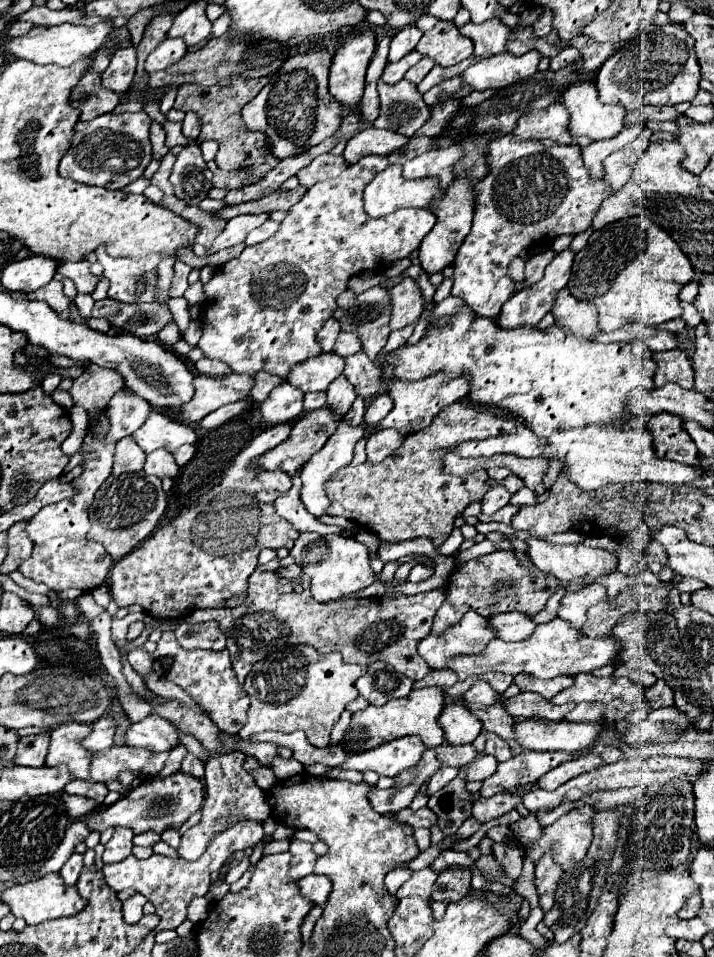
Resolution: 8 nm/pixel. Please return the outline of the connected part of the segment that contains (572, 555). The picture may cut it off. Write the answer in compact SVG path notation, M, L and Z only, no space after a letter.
M532 536L528 540L528 556L532 558L532 562L544 570L544 572L552 572L558 580L562 582L570 582L576 578L600 578L606 574L616 572L618 566L618 556L616 552L608 552L608 550L600 550L600 548L591 548L585 546L583 543L566 544L566 546L558 546L558 544L550 544L546 540L540 540L536 536Z

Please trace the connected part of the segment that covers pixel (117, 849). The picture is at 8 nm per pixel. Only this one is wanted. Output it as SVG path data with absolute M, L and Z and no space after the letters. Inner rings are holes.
M118 826L114 836L106 844L102 862L112 864L112 862L126 860L130 856L130 852L132 852L132 838L134 838L134 832L130 832L130 828L120 828Z

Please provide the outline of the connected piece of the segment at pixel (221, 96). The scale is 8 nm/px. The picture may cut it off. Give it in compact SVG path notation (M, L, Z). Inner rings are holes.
M254 78L254 80L232 80L230 86L210 86L204 88L200 84L182 84L178 86L178 96L174 108L178 110L192 110L202 118L202 132L200 140L204 138L216 138L220 142L220 150L216 154L216 164L222 170L238 170L238 168L250 168L252 176L246 180L246 184L260 182L270 170L278 166L278 158L270 152L270 144L266 136L260 132L250 132L242 124L242 106L248 104L264 86L270 82L270 78Z

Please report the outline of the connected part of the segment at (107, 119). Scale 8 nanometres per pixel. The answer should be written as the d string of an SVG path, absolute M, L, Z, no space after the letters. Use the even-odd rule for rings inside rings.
M146 112L104 114L104 116L98 116L96 120L90 120L90 122L78 122L74 128L72 146L68 148L68 152L60 160L60 174L62 174L62 178L70 178L80 184L102 186L108 190L122 190L124 186L138 180L152 160L152 144L150 144L148 134L150 134L150 118Z

